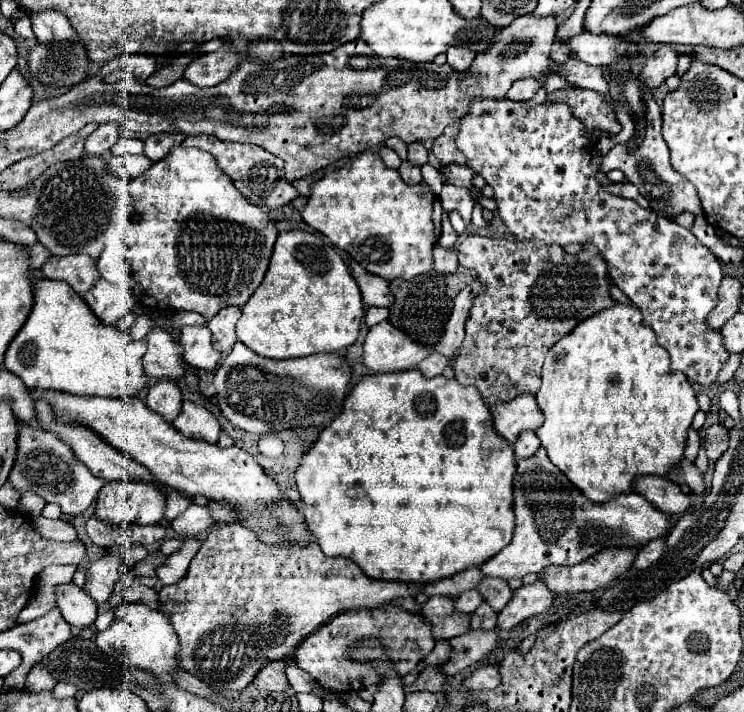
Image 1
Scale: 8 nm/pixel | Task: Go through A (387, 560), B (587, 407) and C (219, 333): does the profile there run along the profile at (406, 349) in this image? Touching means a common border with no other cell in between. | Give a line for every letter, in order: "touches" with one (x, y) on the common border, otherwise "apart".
A: touches (394, 371)
B: apart
C: apart

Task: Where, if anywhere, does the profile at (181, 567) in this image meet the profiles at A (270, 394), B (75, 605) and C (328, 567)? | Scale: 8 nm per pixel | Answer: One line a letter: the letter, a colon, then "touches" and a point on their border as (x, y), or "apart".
A: apart
B: apart
C: touches (188, 566)

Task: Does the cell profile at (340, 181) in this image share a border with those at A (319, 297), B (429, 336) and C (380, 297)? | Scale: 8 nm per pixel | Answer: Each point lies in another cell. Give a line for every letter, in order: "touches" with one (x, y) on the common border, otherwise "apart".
A: touches (323, 238)
B: touches (412, 278)
C: touches (368, 270)

